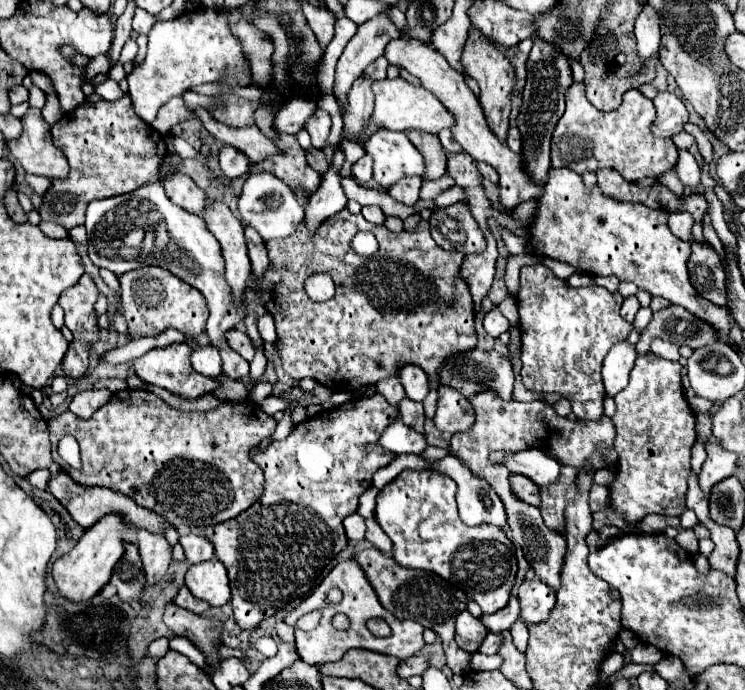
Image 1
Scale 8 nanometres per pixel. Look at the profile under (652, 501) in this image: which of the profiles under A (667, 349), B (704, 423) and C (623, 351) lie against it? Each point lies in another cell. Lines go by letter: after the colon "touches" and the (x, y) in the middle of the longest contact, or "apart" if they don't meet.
A: touches (662, 357)
B: touches (695, 427)
C: touches (628, 377)

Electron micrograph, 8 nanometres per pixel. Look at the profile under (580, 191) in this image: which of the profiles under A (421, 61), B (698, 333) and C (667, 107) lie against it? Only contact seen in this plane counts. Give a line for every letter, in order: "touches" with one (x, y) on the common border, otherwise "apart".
A: touches (543, 192)
B: touches (698, 317)
C: apart

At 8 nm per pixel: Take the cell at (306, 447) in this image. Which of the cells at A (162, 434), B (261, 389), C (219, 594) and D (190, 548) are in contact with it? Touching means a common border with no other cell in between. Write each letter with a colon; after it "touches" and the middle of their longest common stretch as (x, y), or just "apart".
A: touches (255, 501)
B: apart
C: touches (227, 575)
D: touches (208, 541)

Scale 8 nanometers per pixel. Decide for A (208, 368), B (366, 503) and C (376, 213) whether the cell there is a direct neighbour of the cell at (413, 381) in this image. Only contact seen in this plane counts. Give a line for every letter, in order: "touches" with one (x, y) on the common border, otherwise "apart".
A: apart
B: apart
C: apart

